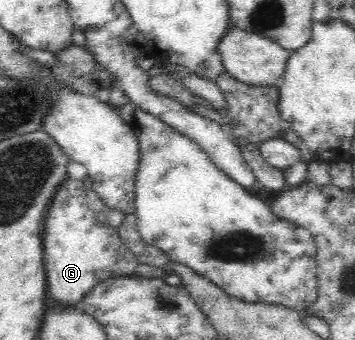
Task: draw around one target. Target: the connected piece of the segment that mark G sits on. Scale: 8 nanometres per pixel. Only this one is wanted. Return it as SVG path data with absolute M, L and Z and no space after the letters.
M69 173L59 184L51 204L47 206L42 223L43 263L47 277L47 297L57 304L74 305L83 299L99 282L115 277L133 275L139 264L120 238L119 229L93 232L98 218L86 203L86 189L82 180L73 179Z

